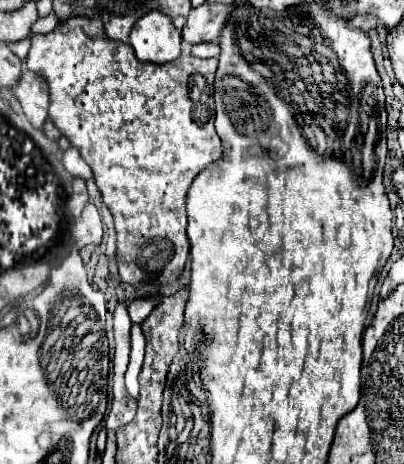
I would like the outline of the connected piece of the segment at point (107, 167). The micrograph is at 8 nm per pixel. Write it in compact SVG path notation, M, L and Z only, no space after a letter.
M69 17L55 31L31 37L31 51L25 63L49 83L49 117L93 169L103 203L115 219L121 279L135 289L141 283L173 283L189 257L189 239L185 235L187 189L207 165L221 157L221 141L213 127L213 77L217 59L179 57L163 65L141 63L127 43L113 41L105 35L99 19Z

